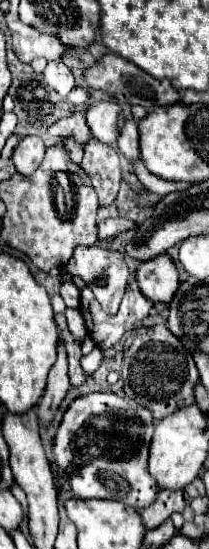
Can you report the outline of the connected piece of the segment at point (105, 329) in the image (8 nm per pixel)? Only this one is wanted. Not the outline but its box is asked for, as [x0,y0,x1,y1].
[81,275,153,349]

